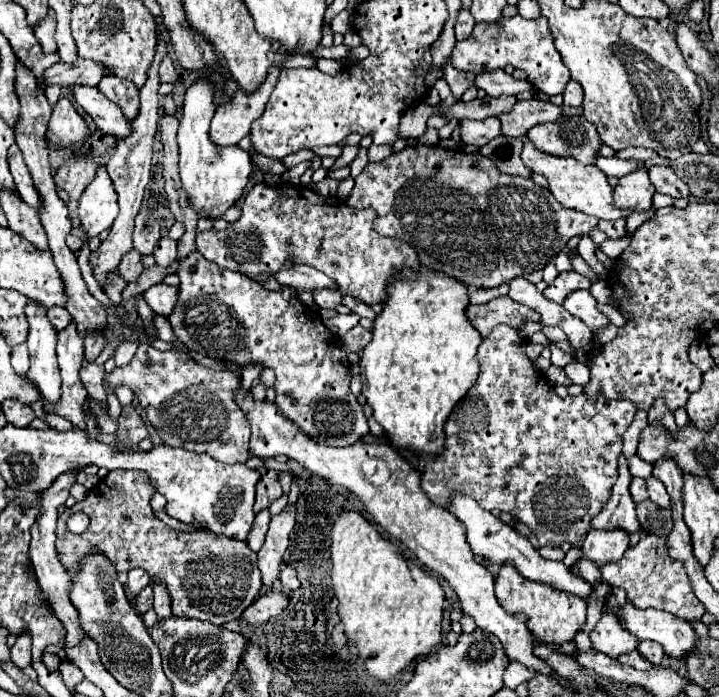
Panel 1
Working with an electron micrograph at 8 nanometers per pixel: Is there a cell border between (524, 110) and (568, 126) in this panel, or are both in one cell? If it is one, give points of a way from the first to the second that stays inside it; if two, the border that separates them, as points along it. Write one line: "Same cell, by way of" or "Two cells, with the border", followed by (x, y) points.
Two cells, with the border (526, 136), (529, 129), (532, 129), (535, 125), (552, 123), (553, 121), (558, 121), (559, 117), (562, 117)

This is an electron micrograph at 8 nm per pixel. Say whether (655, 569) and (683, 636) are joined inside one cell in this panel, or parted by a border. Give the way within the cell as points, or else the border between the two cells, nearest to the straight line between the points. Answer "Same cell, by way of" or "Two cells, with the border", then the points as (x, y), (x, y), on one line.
Two cells, with the border (628, 600), (641, 609), (653, 608), (668, 611), (676, 618), (690, 622)

